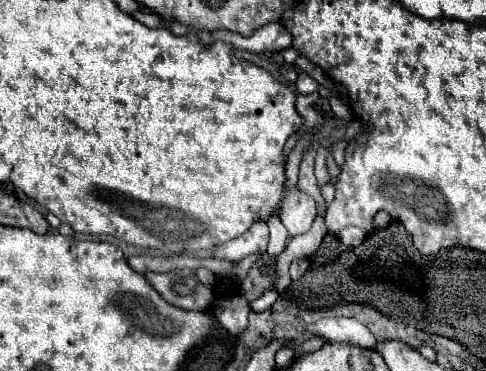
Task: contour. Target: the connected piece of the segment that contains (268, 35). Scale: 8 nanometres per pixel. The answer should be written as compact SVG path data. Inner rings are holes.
M279 22L267 24L267 26L263 26L263 28L257 28L249 38L239 36L239 34L233 34L233 32L225 32L225 30L213 32L213 38L231 44L231 46L237 48L237 50L241 48L241 50L255 52L255 54L285 50L285 48L289 48L291 42L293 42L293 36L291 36L291 34L285 30L285 26L279 24Z

